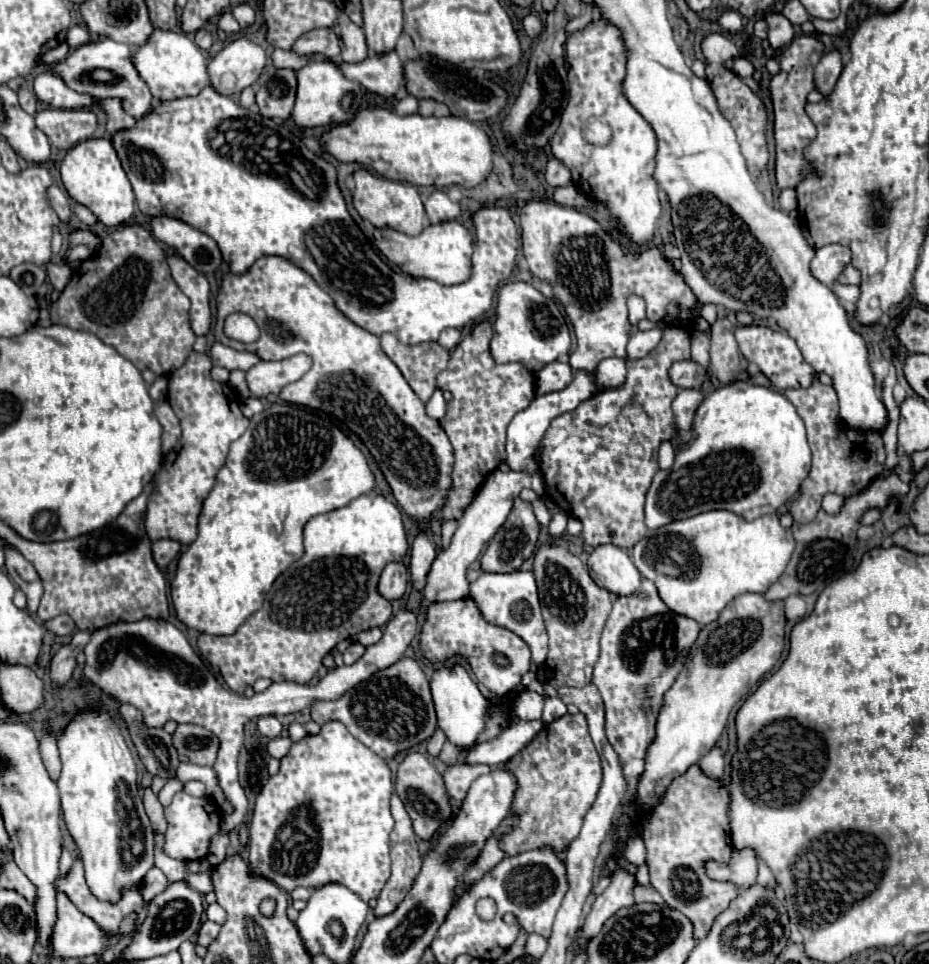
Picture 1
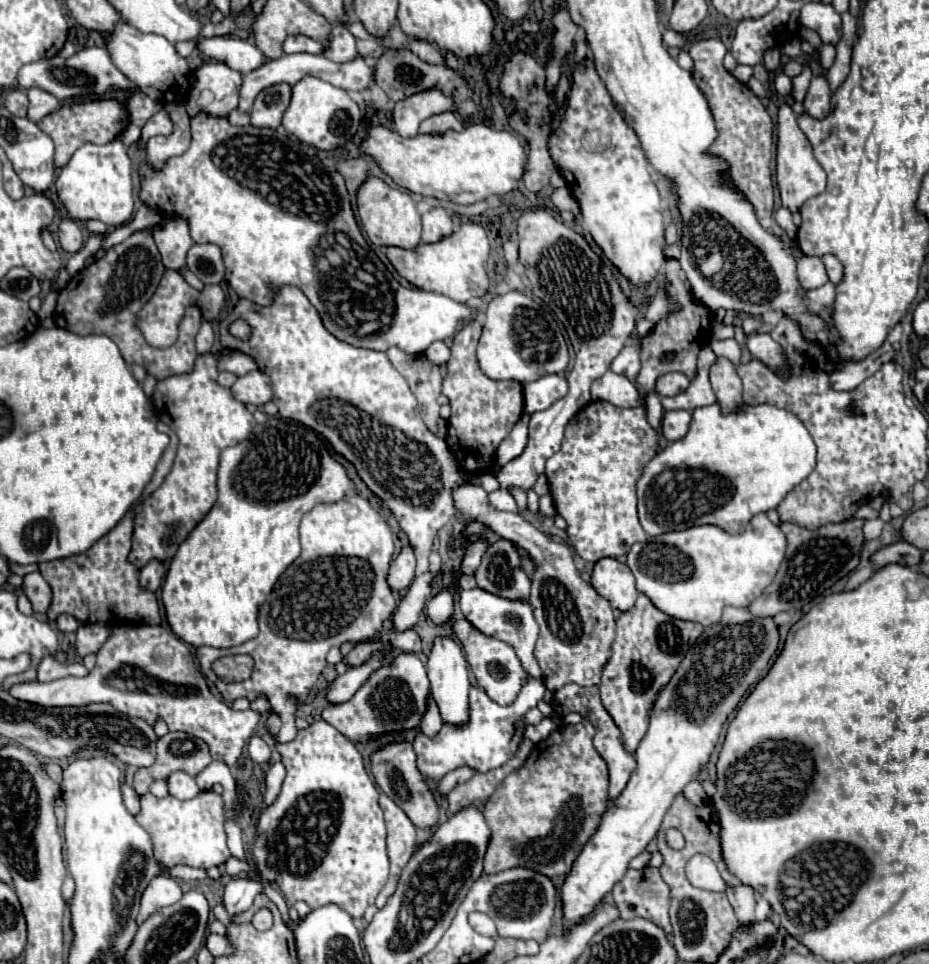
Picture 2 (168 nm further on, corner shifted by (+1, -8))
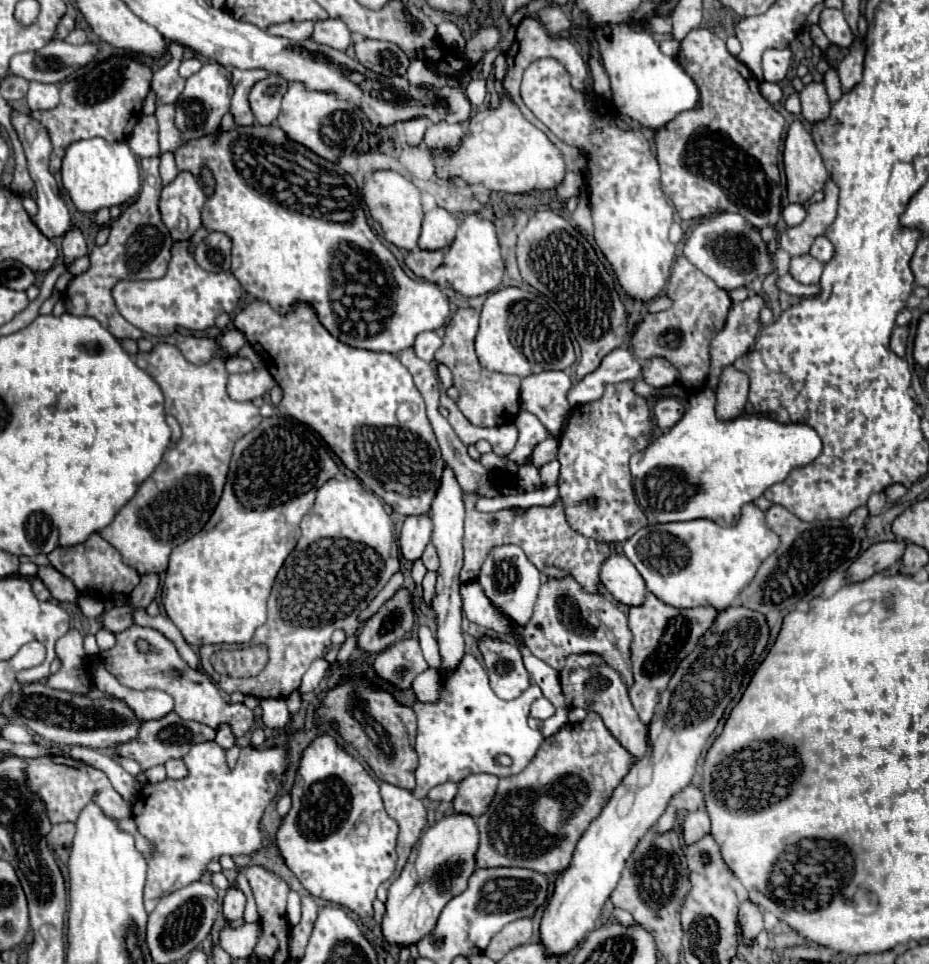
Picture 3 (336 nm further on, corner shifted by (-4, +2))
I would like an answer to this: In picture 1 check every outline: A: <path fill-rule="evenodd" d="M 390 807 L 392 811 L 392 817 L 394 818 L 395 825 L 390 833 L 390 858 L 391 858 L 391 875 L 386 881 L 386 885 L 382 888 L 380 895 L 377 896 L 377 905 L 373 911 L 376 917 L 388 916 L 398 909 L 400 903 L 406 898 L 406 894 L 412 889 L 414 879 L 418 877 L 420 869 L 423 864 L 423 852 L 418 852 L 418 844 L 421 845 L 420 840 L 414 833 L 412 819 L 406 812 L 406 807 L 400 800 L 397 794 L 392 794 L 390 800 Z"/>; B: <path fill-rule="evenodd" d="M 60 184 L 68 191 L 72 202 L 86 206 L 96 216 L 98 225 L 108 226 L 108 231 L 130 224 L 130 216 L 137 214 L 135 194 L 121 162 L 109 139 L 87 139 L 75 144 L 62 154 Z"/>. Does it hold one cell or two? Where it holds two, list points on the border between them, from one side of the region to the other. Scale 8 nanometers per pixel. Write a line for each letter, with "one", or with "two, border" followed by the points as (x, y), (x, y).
A: one
B: one

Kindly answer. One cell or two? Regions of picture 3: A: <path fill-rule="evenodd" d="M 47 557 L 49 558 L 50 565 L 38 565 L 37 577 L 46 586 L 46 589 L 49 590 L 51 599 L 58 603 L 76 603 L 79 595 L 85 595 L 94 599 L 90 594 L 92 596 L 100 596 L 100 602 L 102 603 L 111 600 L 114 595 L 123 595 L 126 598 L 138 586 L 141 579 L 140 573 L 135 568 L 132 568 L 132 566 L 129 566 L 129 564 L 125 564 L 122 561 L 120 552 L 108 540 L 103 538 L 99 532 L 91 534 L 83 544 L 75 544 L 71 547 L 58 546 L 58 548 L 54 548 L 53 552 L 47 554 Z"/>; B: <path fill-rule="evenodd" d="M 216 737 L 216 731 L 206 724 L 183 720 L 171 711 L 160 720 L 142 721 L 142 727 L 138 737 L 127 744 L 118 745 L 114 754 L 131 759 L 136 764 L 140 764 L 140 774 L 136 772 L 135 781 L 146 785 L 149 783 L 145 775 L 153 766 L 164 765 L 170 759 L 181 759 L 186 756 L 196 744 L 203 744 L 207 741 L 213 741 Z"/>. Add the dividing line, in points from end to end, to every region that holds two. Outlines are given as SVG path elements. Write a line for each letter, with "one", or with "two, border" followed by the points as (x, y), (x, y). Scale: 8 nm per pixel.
A: two, border (50, 565), (65, 575), (79, 594)
B: one

